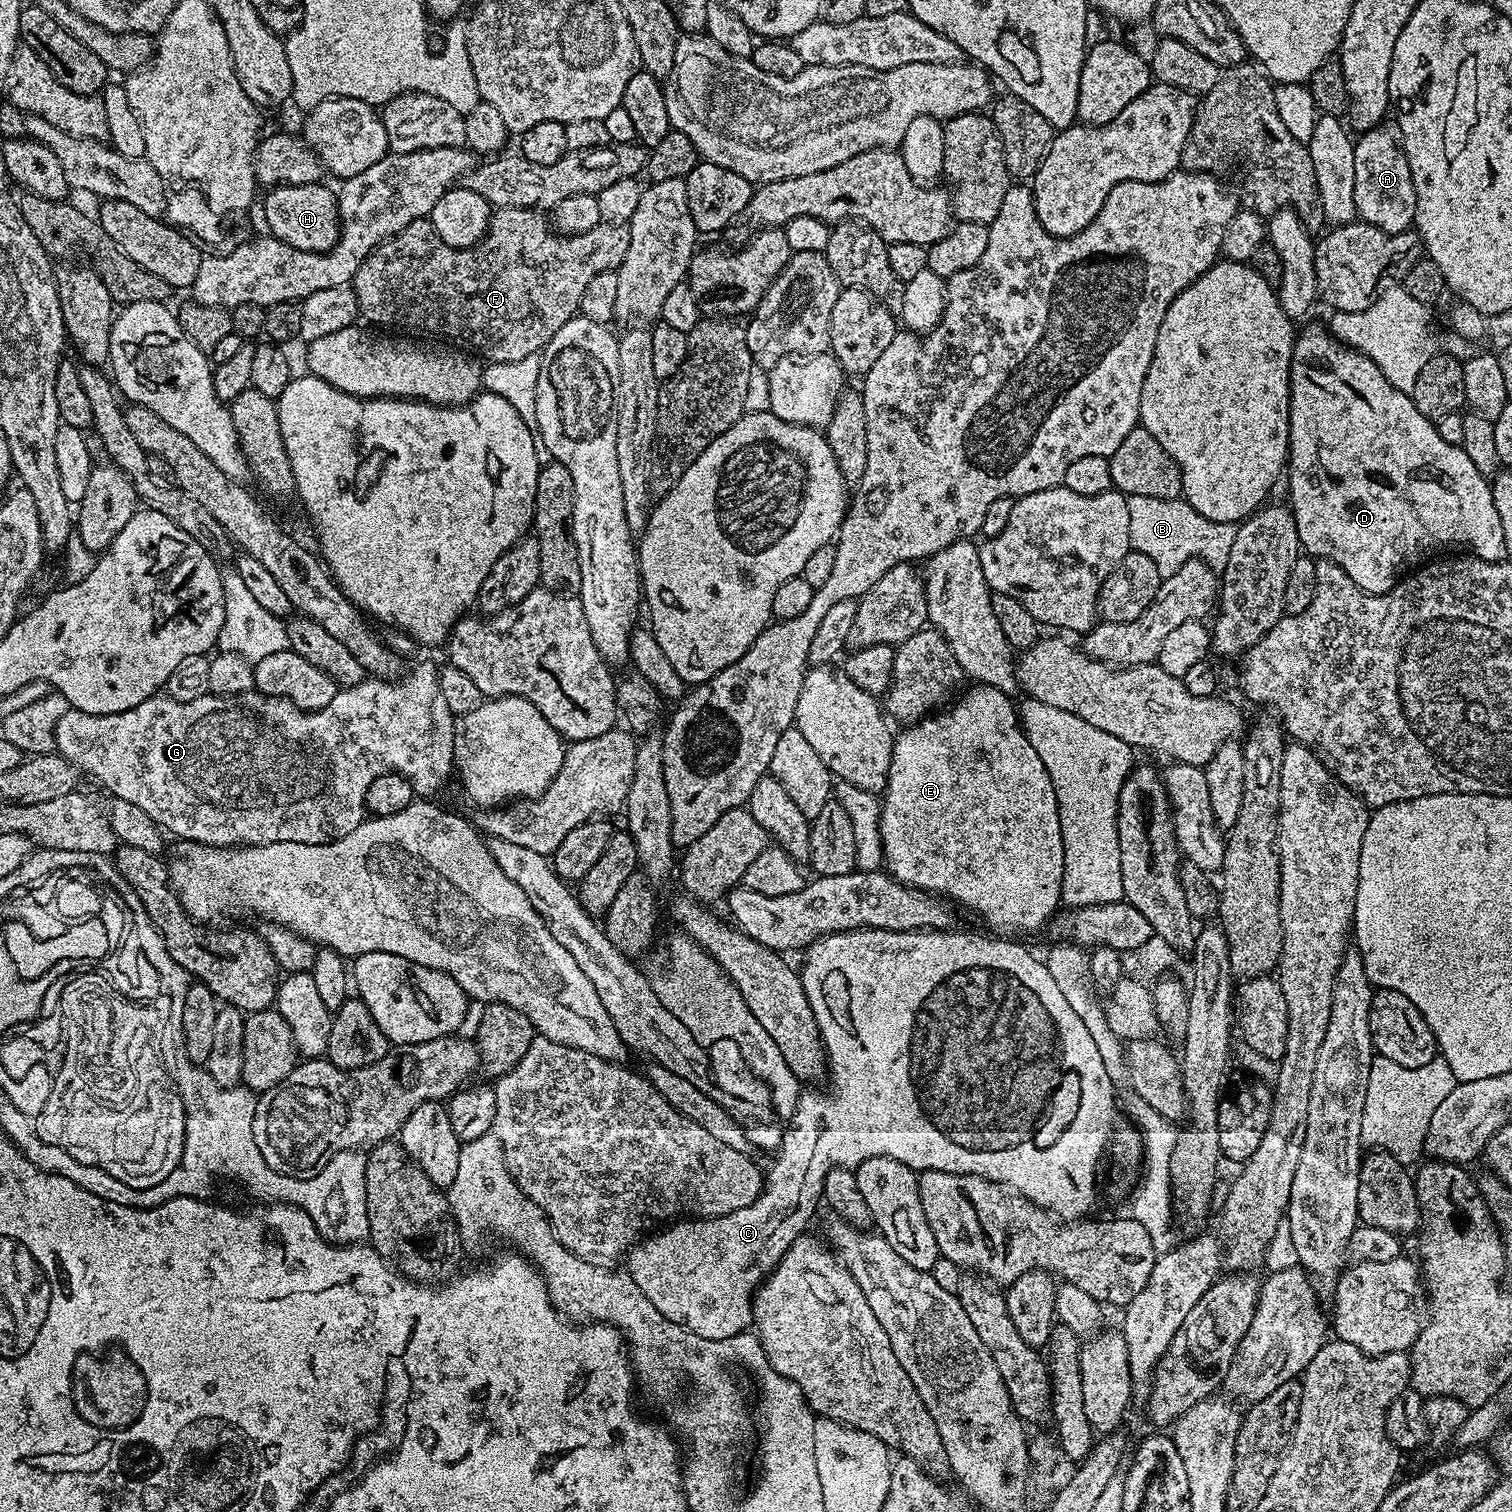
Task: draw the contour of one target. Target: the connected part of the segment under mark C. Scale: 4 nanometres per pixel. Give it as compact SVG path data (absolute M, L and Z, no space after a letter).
M781 1147L778 1158L780 1161L773 1166L772 1173L767 1173L762 1195L752 1205L722 1217L681 1218L631 1245L626 1256L627 1275L654 1304L658 1314L670 1318L670 1322L678 1322L678 1326L699 1334L701 1338L711 1340L734 1338L734 1334L742 1334L753 1327L754 1293L775 1270L792 1244L809 1231L807 1228L812 1216L808 1212L815 1210L816 1203L821 1203L824 1179L832 1169L824 1162L826 1152L787 1152Z

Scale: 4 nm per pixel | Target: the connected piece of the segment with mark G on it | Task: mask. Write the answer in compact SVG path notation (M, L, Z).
M420 664L408 677L395 682L379 678L365 678L358 684L344 686L337 691L330 706L320 708L316 712L305 713L303 708L293 704L287 698L269 698L261 696L253 690L243 698L235 696L213 696L194 698L194 702L178 702L167 694L157 694L146 702L134 706L118 714L102 714L91 716L85 712L71 710L58 719L55 731L55 751L65 756L81 773L93 776L102 787L117 800L132 802L143 813L148 814L156 827L165 833L173 832L181 836L181 841L193 844L209 844L215 848L231 848L245 844L273 844L274 842L302 842L303 844L329 844L335 840L346 838L366 819L366 794L371 784L382 778L392 767L392 744L416 744L416 716L424 716L424 712L432 712L432 708L444 708L440 700L432 704L432 696L436 696L436 688L440 685L437 665Z

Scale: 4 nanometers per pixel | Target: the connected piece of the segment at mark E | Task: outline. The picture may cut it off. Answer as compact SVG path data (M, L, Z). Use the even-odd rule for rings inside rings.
M976 684L949 710L948 716L929 714L923 720L905 727L908 729L901 736L899 733L892 745L888 784L882 793L880 810L880 840L884 843L884 864L888 875L909 888L919 888L922 892L943 896L955 902L961 909L964 907L977 912L996 934L1036 932L1057 915L1056 907L1060 908L1062 904L1060 891L1063 882L1064 850L1058 798L1046 766L1042 764L1042 759L1038 758L1037 751L1031 746L1018 723L1018 708L1016 704L1012 705L1012 699L1009 693L991 688L989 684Z

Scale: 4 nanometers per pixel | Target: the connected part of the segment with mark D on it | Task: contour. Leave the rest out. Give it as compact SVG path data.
M1324 326L1308 328L1301 336L1299 333L1292 345L1290 438L1288 439L1286 480L1287 476L1288 496L1292 499L1290 509L1294 522L1297 524L1301 549L1313 558L1329 560L1342 566L1342 570L1350 574L1350 582L1354 582L1354 586L1358 586L1364 592L1384 596L1413 569L1423 565L1433 554L1447 553L1444 552L1447 548L1456 548L1452 550L1459 550L1461 553L1471 554L1483 560L1503 561L1506 557L1506 542L1502 538L1502 521L1498 519L1498 510L1494 506L1489 477L1483 476L1478 466L1470 462L1466 450L1460 445L1442 442L1442 434L1438 434L1435 423L1425 418L1418 410L1418 406L1414 406L1409 393L1396 389L1387 380L1387 374L1371 358L1338 341Z

